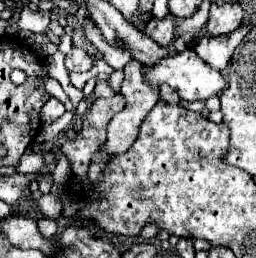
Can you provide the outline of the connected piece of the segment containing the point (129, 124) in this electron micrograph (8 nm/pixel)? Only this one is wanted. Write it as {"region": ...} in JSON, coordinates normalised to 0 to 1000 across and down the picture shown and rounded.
{"region":[[[508,233],[492,256],[484,256],[484,287],[492,287],[492,302],[484,302],[484,318],[477,318],[477,349],[469,349],[469,364],[500,388],[500,403],[492,403],[492,419],[477,426],[477,434],[461,434],[438,465],[430,465],[430,481],[422,481],[422,543],[414,543],[414,566],[391,581],[391,589],[375,589],[375,605],[367,605],[367,620],[359,620],[359,643],[352,643],[352,667],[344,667],[344,698],[383,698],[391,690],[391,659],[406,659],[406,620],[422,612],[422,605],[438,605],[438,597],[484,597],[516,558],[523,558],[523,543],[539,535],[539,504],[547,504],[547,481],[555,481],[555,465],[570,457],[570,442],[594,426],[594,411],[617,395],[617,380],[625,380],[625,364],[617,364],[617,341],[602,341],[602,333],[578,333],[578,318],[563,318],[563,256],[555,256],[555,240],[539,240],[539,233]]]}

